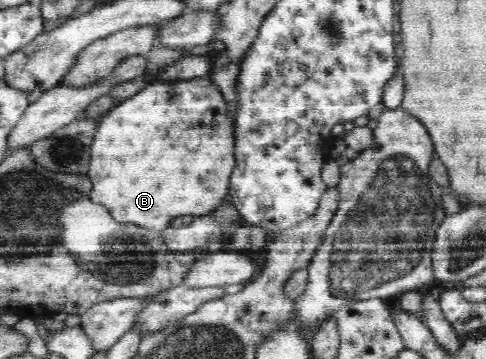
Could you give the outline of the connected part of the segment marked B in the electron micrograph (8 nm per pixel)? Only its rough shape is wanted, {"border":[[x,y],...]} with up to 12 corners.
{"border":[[208,77],[97,119],[89,199],[152,230],[228,200],[234,114]]}

